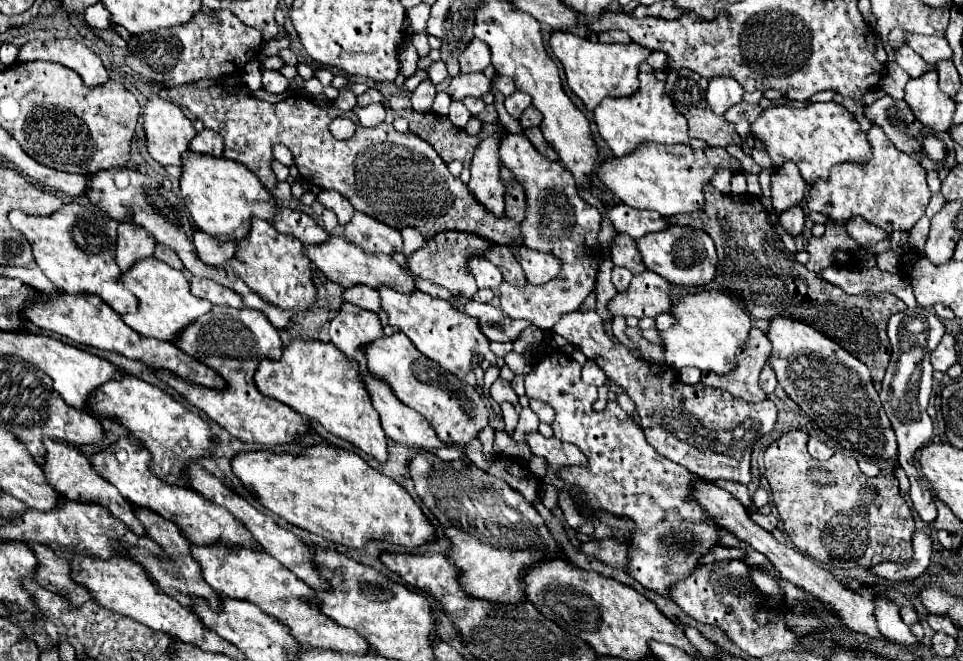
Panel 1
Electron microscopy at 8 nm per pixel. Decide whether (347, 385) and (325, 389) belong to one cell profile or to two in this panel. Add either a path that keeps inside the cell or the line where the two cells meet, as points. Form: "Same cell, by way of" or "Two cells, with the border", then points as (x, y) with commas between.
Same cell, by way of (346, 393)

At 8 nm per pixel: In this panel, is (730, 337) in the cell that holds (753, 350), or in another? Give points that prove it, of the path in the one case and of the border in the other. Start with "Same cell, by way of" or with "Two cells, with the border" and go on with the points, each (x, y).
Two cells, with the border (714, 374), (725, 375), (734, 369), (737, 363), (735, 354), (739, 352), (739, 346), (743, 342), (747, 342), (749, 332), (753, 327)

